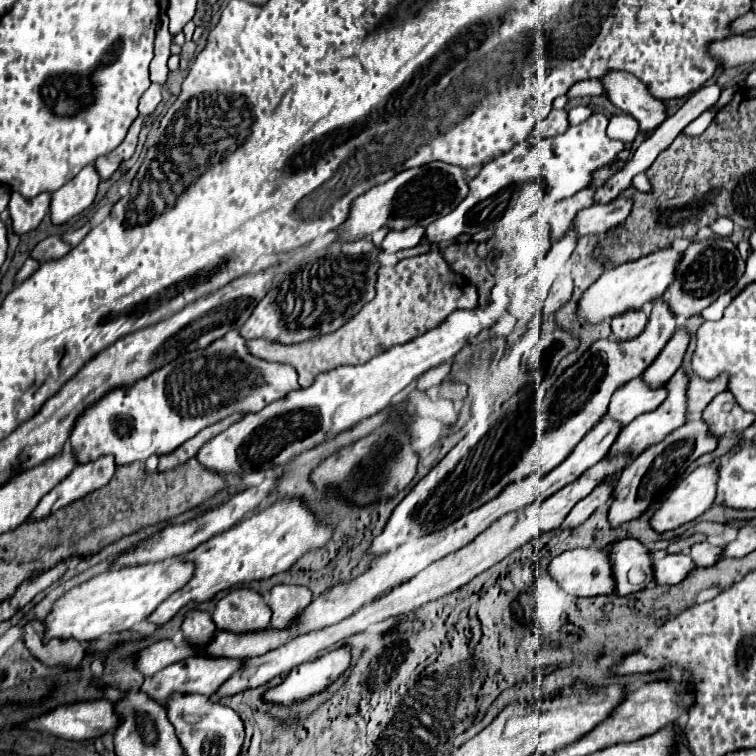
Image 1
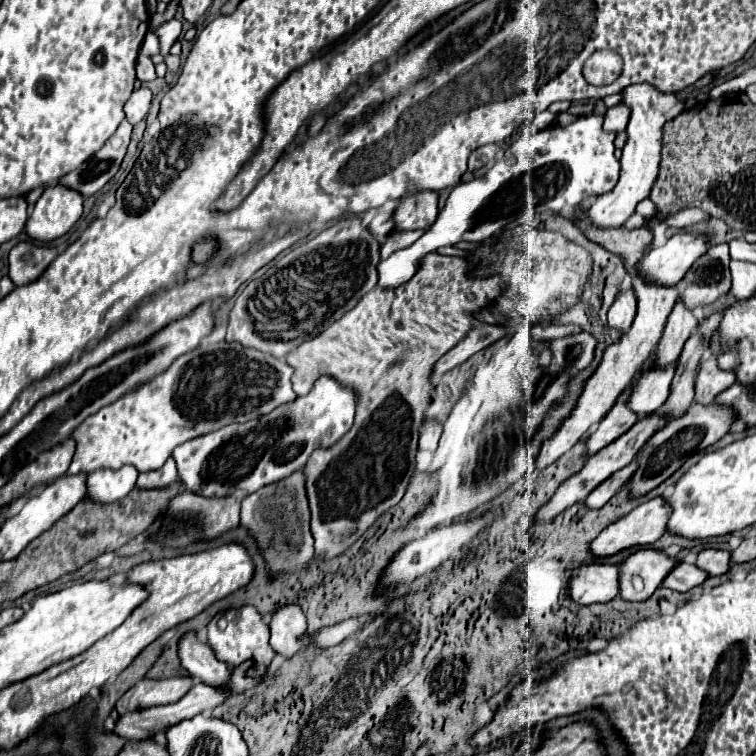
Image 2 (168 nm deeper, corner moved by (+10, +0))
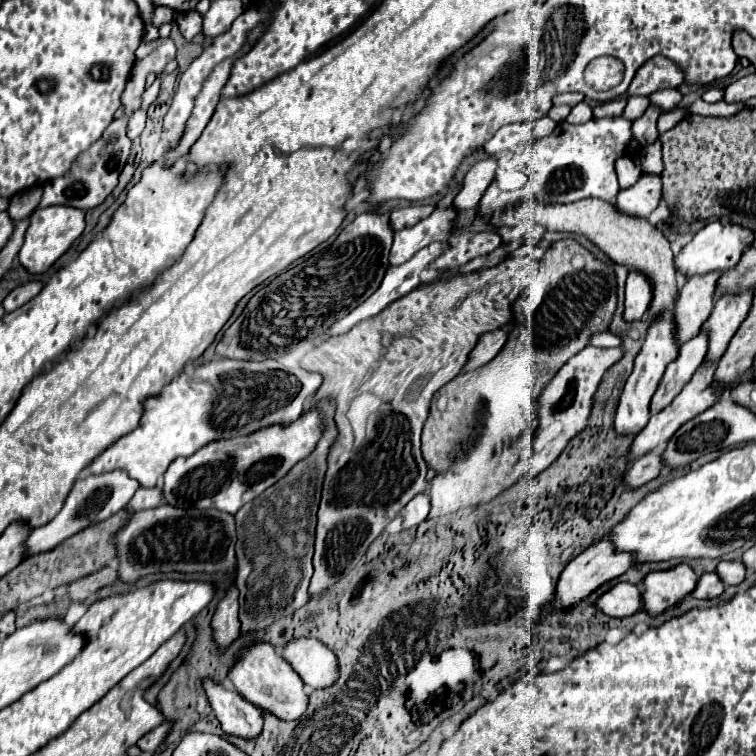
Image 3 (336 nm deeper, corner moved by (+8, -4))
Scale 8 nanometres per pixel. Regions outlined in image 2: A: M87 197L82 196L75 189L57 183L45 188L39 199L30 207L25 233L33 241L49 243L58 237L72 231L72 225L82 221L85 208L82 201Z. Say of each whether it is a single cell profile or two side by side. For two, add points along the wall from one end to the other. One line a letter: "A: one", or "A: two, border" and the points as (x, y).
A: one

